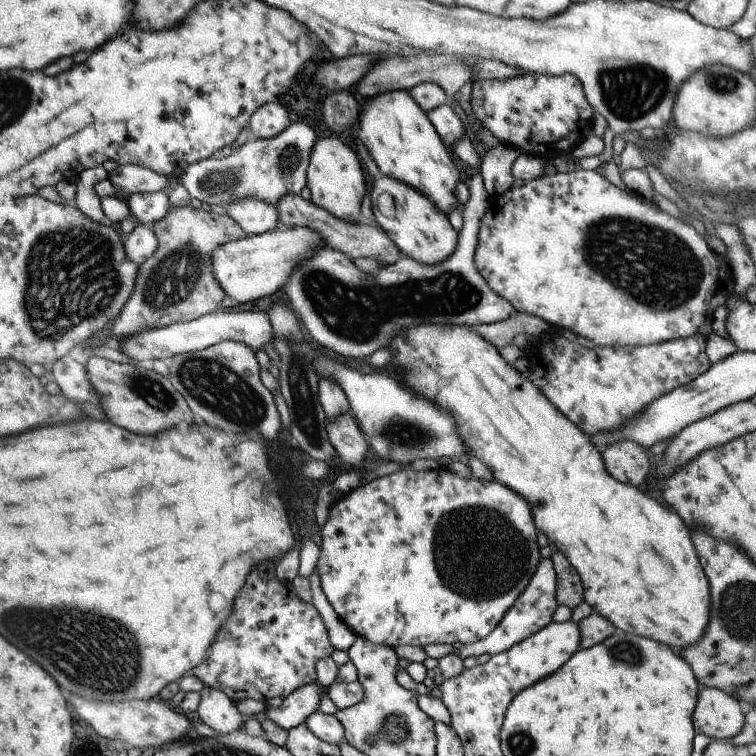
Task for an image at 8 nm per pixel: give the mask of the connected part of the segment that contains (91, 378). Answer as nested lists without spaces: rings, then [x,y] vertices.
[[[92,356],[87,359],[84,367],[86,379],[89,381],[90,388],[93,389],[94,394],[100,401],[100,408],[103,410],[103,414],[105,414],[115,426],[121,426],[121,428],[125,428],[125,430],[129,430],[129,432],[135,432],[135,434],[157,434],[157,432],[161,432],[163,428],[169,428],[169,426],[175,426],[177,422],[181,422],[181,420],[179,420],[179,414],[183,414],[183,416],[189,414],[185,400],[183,400],[183,397],[173,388],[168,377],[153,371],[149,364],[119,363],[99,356]]]

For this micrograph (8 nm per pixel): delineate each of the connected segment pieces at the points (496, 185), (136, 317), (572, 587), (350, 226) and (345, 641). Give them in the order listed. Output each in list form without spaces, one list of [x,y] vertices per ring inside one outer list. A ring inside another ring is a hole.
[[[499,143],[488,148],[482,156],[478,170],[489,198],[507,192],[515,180],[511,169],[520,150],[514,146]]]
[[[191,205],[181,208],[170,206],[167,214],[150,227],[157,248],[138,265],[131,294],[114,318],[113,327],[108,328],[108,345],[113,347],[113,342],[118,344],[120,338],[137,331],[190,321],[219,310],[226,294],[214,277],[212,252],[222,244],[247,237],[229,215],[205,212]]]
[[[555,552],[551,556],[551,562],[556,574],[557,604],[568,606],[573,610],[579,602],[583,601],[581,582],[561,552]]]
[[[289,193],[280,198],[276,211],[278,217],[275,228],[294,226],[310,228],[324,240],[325,246],[332,248],[334,251],[342,252],[350,260],[375,257],[382,262],[382,266],[396,261],[398,252],[396,246],[377,225],[346,223],[339,218],[331,216],[325,209],[316,207],[310,201],[303,200],[299,195],[291,195]]]
[[[315,571],[308,576],[308,581],[312,596],[311,603],[323,621],[329,644],[335,650],[346,651],[349,646],[353,644],[357,636],[355,636],[334,613],[325,595],[321,592],[319,578],[317,578],[317,573]]]

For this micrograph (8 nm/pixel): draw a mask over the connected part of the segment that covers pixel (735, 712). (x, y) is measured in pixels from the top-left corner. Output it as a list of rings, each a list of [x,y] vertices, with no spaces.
[[[700,687],[692,712],[695,734],[713,739],[731,738],[744,723],[744,706],[737,699],[713,687]]]

